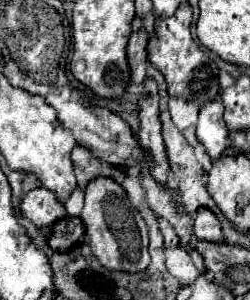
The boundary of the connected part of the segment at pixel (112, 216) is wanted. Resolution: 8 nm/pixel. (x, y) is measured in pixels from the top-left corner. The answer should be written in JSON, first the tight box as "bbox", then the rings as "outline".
{"bbox":[80,177,150,273],"outline":[[[98,177],[88,183],[86,203],[80,219],[86,225],[88,243],[92,247],[94,257],[108,271],[124,271],[124,273],[142,273],[150,263],[148,255],[148,231],[142,215],[130,205],[126,191],[110,177]]]}

